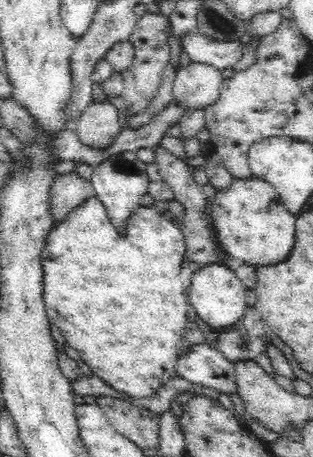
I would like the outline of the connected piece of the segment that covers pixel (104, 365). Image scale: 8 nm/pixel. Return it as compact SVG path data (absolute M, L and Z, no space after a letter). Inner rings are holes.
M119 151L92 170L89 181L95 196L76 207L44 239L40 264L46 317L61 330L65 344L78 351L81 361L109 387L125 397L153 397L163 385L178 376L177 345L185 335L188 322L188 303L185 303L188 296L183 293L179 277L186 241L176 221L163 218L151 206L141 205L141 197L148 191L150 181L145 162L137 158L136 152Z

